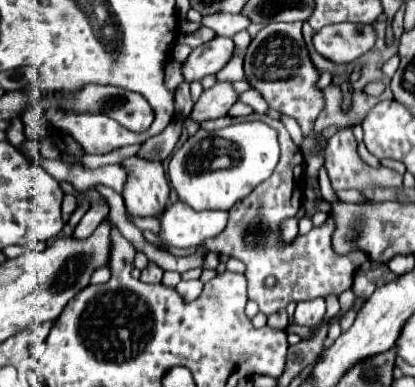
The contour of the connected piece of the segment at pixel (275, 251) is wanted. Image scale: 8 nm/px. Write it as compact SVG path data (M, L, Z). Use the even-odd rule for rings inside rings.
M246 115L246 117L220 117L220 119L210 119L200 123L202 129L214 131L222 129L228 125L234 125L238 121L266 121L272 129L278 131L278 143L282 149L280 161L272 173L272 177L266 179L266 183L258 185L248 197L238 201L234 209L230 209L228 225L226 229L218 235L212 237L210 241L204 241L204 245L218 255L230 255L246 263L246 279L248 279L248 299L256 301L260 311L264 315L272 315L278 309L284 309L290 301L306 301L306 299L316 299L316 297L328 297L328 295L342 295L346 289L352 287L354 273L358 267L366 261L366 253L362 251L352 251L348 255L338 255L334 253L330 245L330 235L334 231L334 220L328 217L320 227L313 229L304 235L296 237L292 243L280 243L278 241L278 225L282 219L294 217L298 213L298 207L302 203L302 175L304 175L304 159L300 149L292 143L286 127L278 119L270 119L266 115ZM272 275L276 277L274 287L266 287L264 279Z

